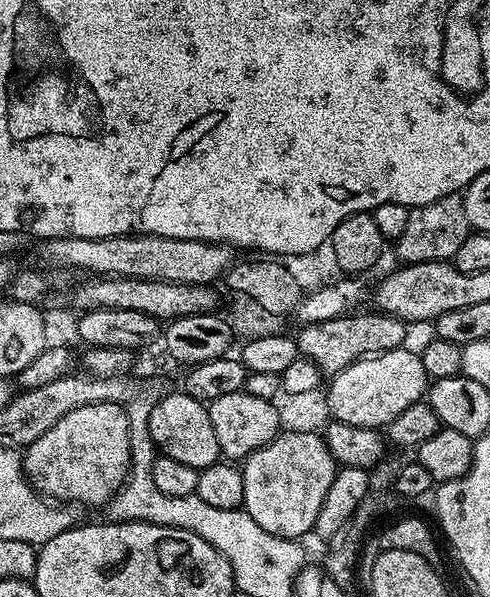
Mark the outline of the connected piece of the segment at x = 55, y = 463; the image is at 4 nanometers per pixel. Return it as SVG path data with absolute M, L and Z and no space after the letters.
M116 402L87 404L67 412L55 428L47 428L39 440L24 447L23 465L33 489L46 499L78 507L104 507L129 474L128 409Z

